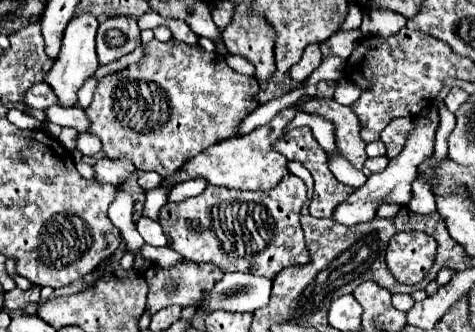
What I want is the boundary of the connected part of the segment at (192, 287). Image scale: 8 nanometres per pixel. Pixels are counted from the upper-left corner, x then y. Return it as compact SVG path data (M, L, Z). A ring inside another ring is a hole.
M182 260L182 262L176 262L174 266L170 268L160 268L158 264L152 264L146 272L144 272L144 278L148 282L148 302L146 302L146 308L150 314L156 314L158 310L166 308L166 306L194 306L198 308L204 300L204 296L214 288L214 284L218 280L222 280L224 272L214 266L214 264L196 264L196 262L190 262L190 260Z

